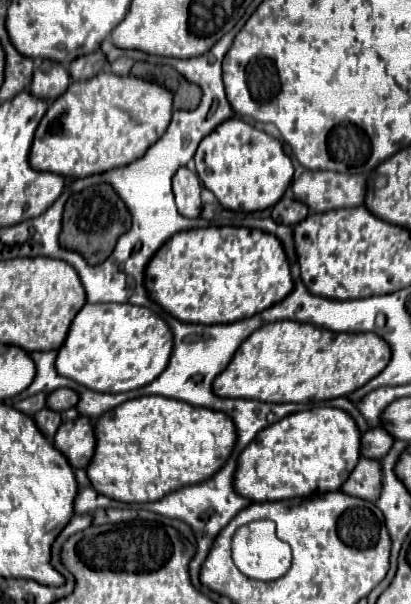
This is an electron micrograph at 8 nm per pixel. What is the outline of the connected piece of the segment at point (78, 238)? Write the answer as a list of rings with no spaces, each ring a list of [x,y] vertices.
[[[93,184],[81,192],[73,192],[65,202],[63,230],[59,236],[61,248],[79,252],[89,264],[101,264],[111,256],[117,238],[131,228],[131,214],[111,184]]]

